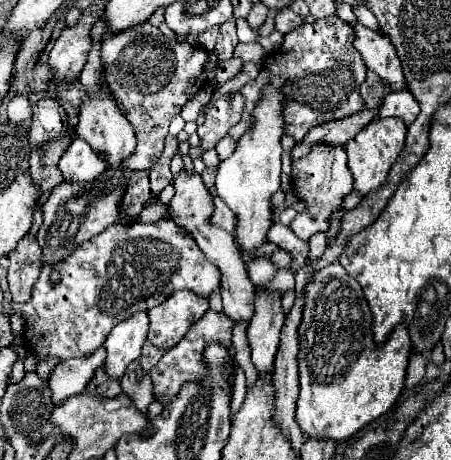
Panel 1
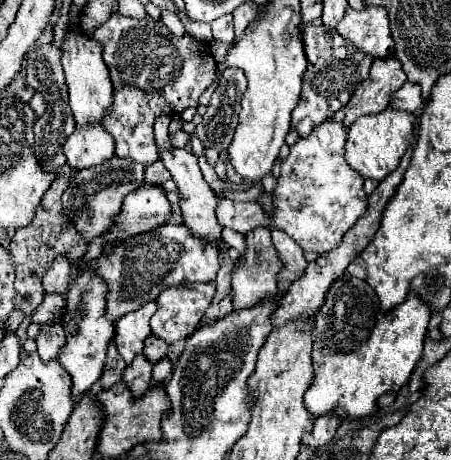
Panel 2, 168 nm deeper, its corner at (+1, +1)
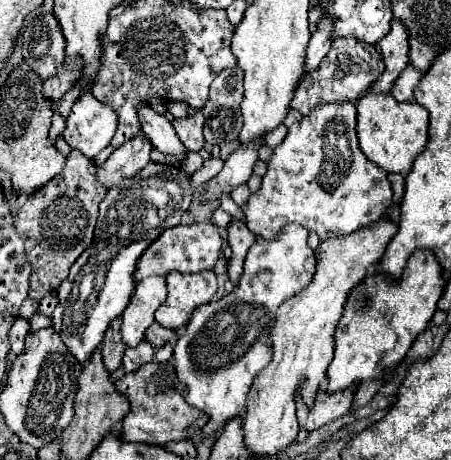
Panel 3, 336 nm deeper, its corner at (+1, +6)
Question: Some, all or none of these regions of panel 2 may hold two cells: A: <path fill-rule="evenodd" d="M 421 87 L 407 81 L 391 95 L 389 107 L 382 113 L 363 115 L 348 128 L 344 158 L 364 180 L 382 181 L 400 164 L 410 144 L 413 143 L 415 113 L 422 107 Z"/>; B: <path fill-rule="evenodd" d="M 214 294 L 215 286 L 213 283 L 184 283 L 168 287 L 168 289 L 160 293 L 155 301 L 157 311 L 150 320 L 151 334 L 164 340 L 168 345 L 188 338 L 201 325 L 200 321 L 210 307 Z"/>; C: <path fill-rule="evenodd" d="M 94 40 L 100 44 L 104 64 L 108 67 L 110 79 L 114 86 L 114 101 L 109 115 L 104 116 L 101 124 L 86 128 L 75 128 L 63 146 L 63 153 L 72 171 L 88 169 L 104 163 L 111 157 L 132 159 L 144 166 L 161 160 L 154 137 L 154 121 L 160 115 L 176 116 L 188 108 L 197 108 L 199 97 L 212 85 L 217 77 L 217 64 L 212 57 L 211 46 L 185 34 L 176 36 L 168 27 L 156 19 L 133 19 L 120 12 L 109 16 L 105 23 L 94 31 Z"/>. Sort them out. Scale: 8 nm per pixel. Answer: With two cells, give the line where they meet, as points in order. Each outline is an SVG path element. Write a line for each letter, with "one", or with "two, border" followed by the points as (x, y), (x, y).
A: two, border (389, 108), (406, 110), (414, 114)
B: one
C: two, border (102, 124), (103, 128), (113, 139), (113, 153), (115, 155)

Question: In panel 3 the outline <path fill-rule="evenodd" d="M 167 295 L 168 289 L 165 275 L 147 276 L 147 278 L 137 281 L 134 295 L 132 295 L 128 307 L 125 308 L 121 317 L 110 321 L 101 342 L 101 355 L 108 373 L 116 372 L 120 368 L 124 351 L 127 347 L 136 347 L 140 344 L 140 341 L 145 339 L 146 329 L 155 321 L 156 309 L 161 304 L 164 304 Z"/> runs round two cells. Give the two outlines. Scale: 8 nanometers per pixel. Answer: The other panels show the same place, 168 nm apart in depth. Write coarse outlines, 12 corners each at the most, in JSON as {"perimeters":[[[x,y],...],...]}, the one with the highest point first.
{"perimeters":[[[165,275],[137,281],[122,313],[127,347],[145,339],[168,295]],[[122,317],[110,321],[101,342],[108,373],[120,368],[127,348]]]}

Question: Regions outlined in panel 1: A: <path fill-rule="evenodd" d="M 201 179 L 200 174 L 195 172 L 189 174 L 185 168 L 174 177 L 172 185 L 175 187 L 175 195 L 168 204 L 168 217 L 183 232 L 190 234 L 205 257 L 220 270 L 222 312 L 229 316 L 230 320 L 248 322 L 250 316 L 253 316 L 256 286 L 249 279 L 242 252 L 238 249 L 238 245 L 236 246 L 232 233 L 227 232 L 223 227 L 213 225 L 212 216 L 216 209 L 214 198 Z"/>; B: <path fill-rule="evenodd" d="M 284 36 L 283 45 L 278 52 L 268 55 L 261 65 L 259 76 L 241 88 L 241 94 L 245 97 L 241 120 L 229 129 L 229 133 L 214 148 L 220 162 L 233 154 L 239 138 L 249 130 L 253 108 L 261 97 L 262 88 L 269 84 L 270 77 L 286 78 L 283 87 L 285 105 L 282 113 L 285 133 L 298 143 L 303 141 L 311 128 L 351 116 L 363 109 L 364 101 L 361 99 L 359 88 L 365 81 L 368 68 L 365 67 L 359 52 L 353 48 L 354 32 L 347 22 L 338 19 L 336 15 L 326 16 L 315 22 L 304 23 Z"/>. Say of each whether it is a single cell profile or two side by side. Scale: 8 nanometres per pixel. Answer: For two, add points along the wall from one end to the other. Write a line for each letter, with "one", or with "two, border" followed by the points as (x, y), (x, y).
A: one
B: one

